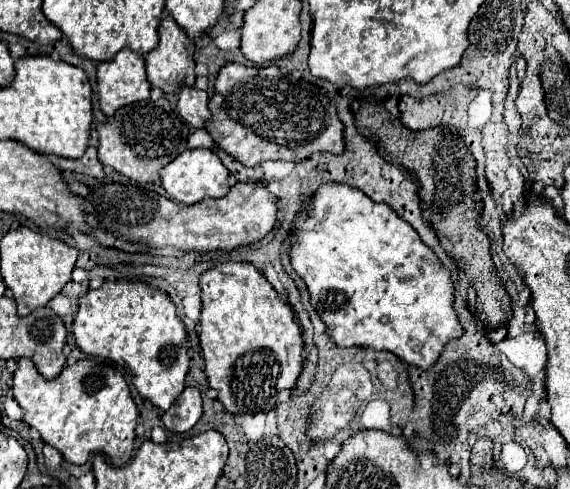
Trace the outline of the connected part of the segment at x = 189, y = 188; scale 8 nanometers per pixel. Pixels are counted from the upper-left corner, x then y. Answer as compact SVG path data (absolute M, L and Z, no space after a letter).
M186 150L184 154L176 156L170 164L166 164L160 170L162 186L170 200L182 202L182 204L196 204L202 198L222 198L230 186L228 186L228 170L220 162L214 150Z

